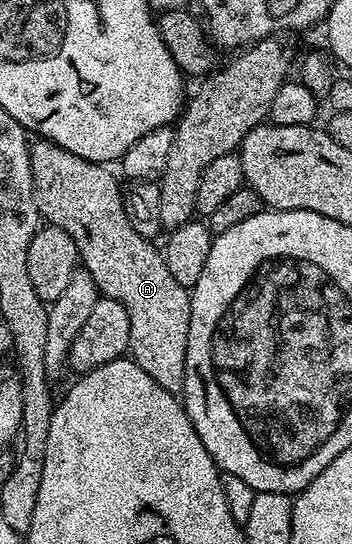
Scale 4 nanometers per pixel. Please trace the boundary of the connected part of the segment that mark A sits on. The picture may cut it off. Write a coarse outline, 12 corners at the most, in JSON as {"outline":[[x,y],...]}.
{"outline":[[42,137],[36,208],[129,315],[129,355],[185,381],[191,291],[102,163]]}

